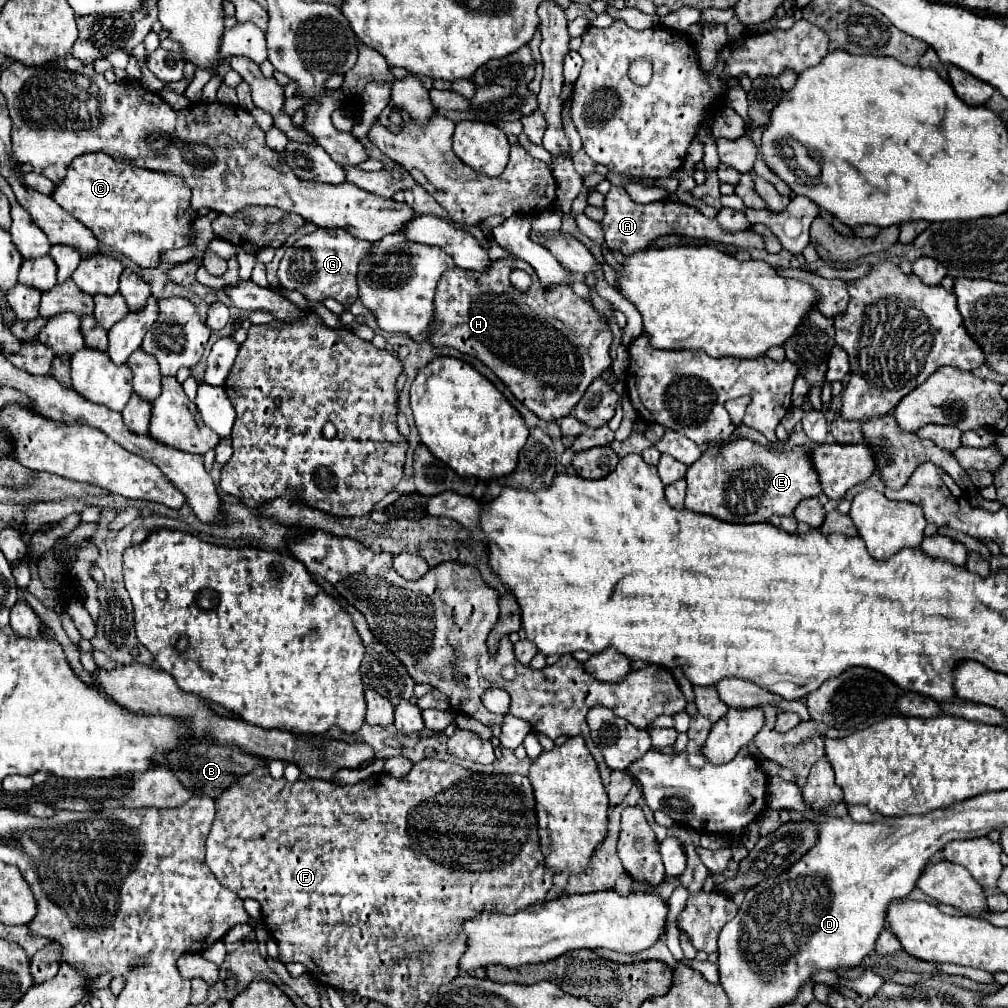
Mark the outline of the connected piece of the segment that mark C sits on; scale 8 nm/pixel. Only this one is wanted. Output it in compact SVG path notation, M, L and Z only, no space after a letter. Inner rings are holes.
M86 153L74 159L66 171L66 177L54 187L50 197L82 225L86 225L102 245L118 255L128 257L140 267L156 267L160 263L162 249L184 247L194 237L192 223L196 213L190 207L190 189L184 181L176 179L176 175L126 165L124 161L116 161L106 153Z

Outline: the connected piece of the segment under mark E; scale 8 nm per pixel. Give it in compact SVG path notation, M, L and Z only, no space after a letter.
M736 439L730 447L708 447L702 457L688 467L686 473L686 509L694 513L706 513L716 519L728 523L762 523L772 515L792 515L794 507L808 497L818 497L822 493L818 475L814 475L814 467L810 467L810 451L808 449L792 449L792 451L770 451L748 439Z

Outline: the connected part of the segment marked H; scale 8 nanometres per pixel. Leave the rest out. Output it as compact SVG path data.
M514 257L496 259L496 261L492 261L490 267L486 267L484 271L470 271L470 269L462 269L462 267L454 267L454 269L450 269L450 271L446 271L446 273L440 277L438 287L436 287L434 319L432 319L430 329L428 329L428 331L430 331L428 343L434 345L434 347L454 347L454 349L458 349L460 353L466 353L466 355L472 355L472 357L480 359L480 361L482 361L484 365L488 365L488 367L496 373L496 377L514 393L514 397L516 397L520 403L524 403L532 413L536 413L536 415L538 415L540 419L544 419L544 421L558 421L558 419L570 415L570 411L572 411L574 405L582 399L582 395L586 393L586 389L590 387L590 383L592 383L594 379L602 377L602 373L604 373L606 369L610 369L610 365L612 365L612 357L610 357L610 335L604 337L604 341L596 341L596 339L594 339L594 341L590 341L588 345L582 345L582 341L578 339L578 331L572 329L572 327L568 327L564 321L554 319L554 317L538 317L538 315L534 315L534 313L530 311L530 307L526 305L526 293L520 293L520 291L514 289L510 283L506 283L508 271L510 271L512 267L520 267L520 269L524 269L524 271L528 271L528 273L532 275L532 279L534 279L534 275L536 275L536 271L534 271L530 265L526 265L526 261L514 259Z

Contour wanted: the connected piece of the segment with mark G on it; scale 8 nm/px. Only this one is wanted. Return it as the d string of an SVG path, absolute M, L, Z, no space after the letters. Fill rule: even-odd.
M322 229L304 235L292 247L286 247L284 257L278 267L280 287L286 291L300 291L310 301L324 301L328 297L344 303L346 307L358 299L358 265L362 259L370 257L372 241L356 239L344 229Z

